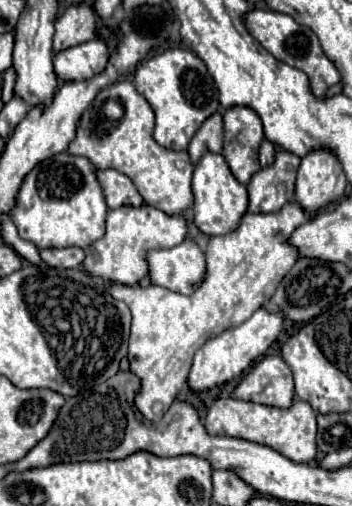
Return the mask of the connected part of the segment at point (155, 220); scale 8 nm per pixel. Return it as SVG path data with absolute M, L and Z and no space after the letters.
M148 204L138 208L120 206L108 212L106 234L86 248L84 268L90 276L100 276L102 280L110 280L114 284L134 286L148 274L146 252L152 248L174 248L186 240L186 234L188 224L182 214L166 214Z

